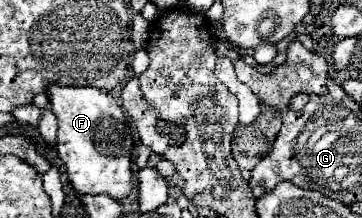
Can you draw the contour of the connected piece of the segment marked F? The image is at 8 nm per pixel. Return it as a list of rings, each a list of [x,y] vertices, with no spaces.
[[[52,83],[48,89],[50,109],[58,119],[56,149],[66,165],[68,179],[78,193],[106,193],[122,199],[134,187],[132,183],[132,135],[128,135],[124,113],[118,101],[96,87],[68,87]]]

